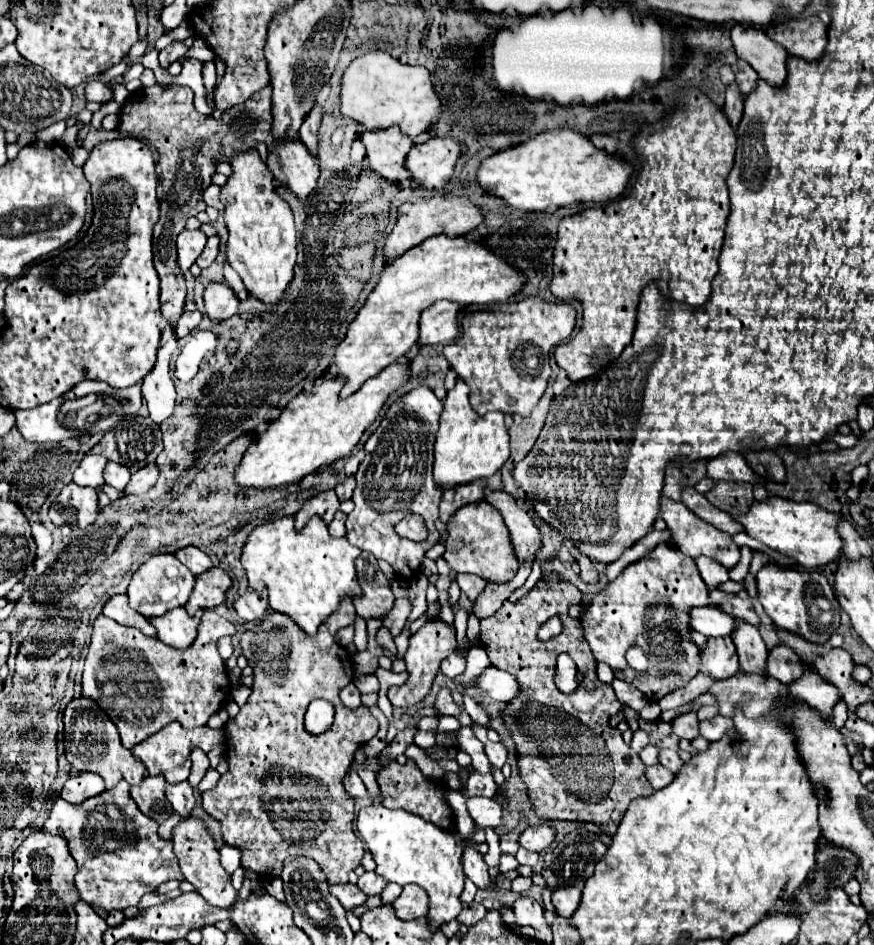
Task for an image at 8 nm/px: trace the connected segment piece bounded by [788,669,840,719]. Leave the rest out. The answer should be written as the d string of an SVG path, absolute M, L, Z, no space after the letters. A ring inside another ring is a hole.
M806 669L804 675L796 679L788 689L792 697L802 699L806 705L812 705L812 709L832 719L832 707L838 703L840 693L832 683L820 679L820 675L814 669Z

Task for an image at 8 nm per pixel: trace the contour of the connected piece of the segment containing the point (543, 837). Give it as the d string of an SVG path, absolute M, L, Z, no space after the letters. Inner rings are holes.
M546 823L536 825L536 827L528 827L520 835L520 845L530 851L538 851L538 853L546 853L554 841L556 841L556 831Z

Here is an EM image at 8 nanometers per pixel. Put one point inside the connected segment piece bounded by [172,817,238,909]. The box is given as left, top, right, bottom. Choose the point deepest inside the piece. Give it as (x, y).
(200, 862)

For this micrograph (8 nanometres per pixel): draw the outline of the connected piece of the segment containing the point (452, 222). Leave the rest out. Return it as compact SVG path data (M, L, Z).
M432 197L432 199L412 199L400 205L398 209L398 223L392 229L392 233L386 239L384 253L392 261L406 253L408 249L420 245L424 239L434 235L446 235L446 237L464 237L474 227L478 227L484 221L482 209L468 201L468 199L444 199L444 197Z

